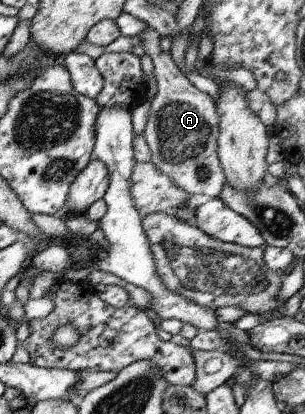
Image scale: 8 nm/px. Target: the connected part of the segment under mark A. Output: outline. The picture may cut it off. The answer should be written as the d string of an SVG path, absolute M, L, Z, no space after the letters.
M145 27L137 39L153 62L153 75L157 81L157 93L151 99L147 123L142 132L143 141L151 153L149 162L165 173L173 185L189 193L189 196L201 194L217 198L225 179L216 153L219 115L213 99L193 87L169 55L161 52L161 35L155 29Z

